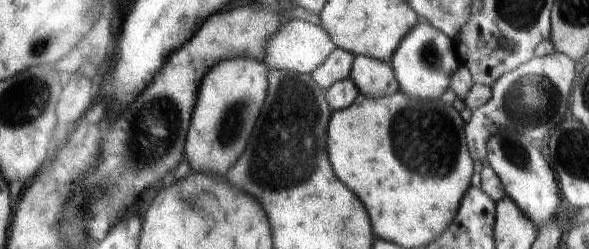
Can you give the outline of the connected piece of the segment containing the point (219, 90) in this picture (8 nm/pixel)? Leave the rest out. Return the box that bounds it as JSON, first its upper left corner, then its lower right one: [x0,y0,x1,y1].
[186,57,269,176]

